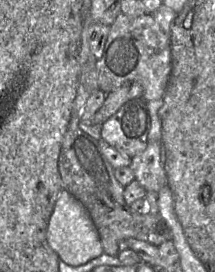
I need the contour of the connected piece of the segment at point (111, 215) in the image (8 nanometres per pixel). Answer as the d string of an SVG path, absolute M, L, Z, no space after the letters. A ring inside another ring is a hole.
M84 27L78 53L80 74L77 94L69 126L62 142L58 168L63 189L72 194L87 209L99 233L104 252L111 256L117 256L121 251L121 243L126 239L135 238L159 246L164 242L172 241L172 233L159 213L141 215L130 210L124 200L124 187L116 179L115 169L105 157L98 140L81 128L85 103L89 96L99 89L97 59L97 54L90 49L89 33Z

